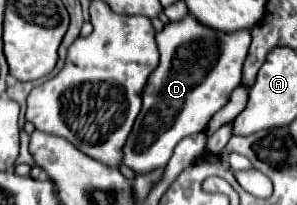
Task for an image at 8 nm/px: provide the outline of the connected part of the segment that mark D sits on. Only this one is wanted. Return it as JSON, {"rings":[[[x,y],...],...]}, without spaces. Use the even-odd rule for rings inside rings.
{"rings":[[[193,16],[169,22],[157,34],[161,62],[143,92],[143,108],[123,148],[123,164],[135,174],[147,174],[169,162],[177,142],[189,134],[203,132],[215,112],[241,84],[241,68],[251,44],[249,30],[223,34],[203,28]]]}

